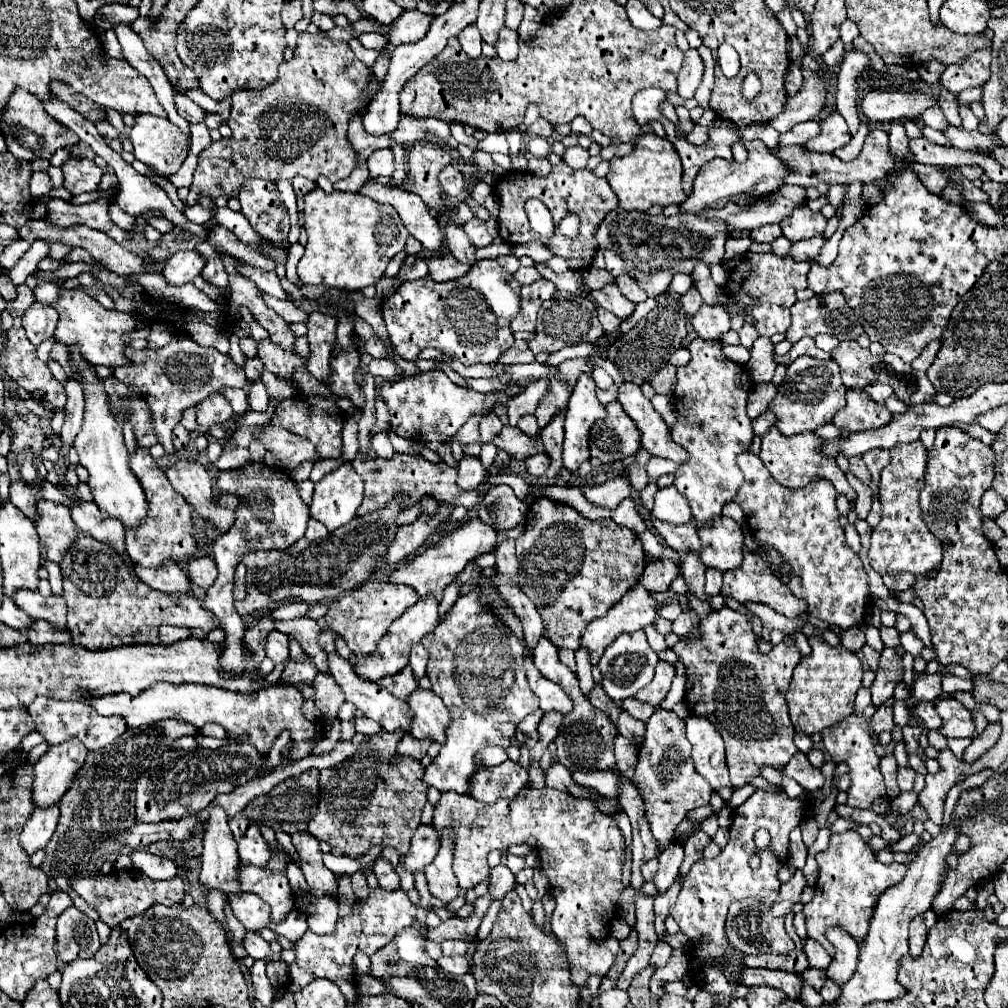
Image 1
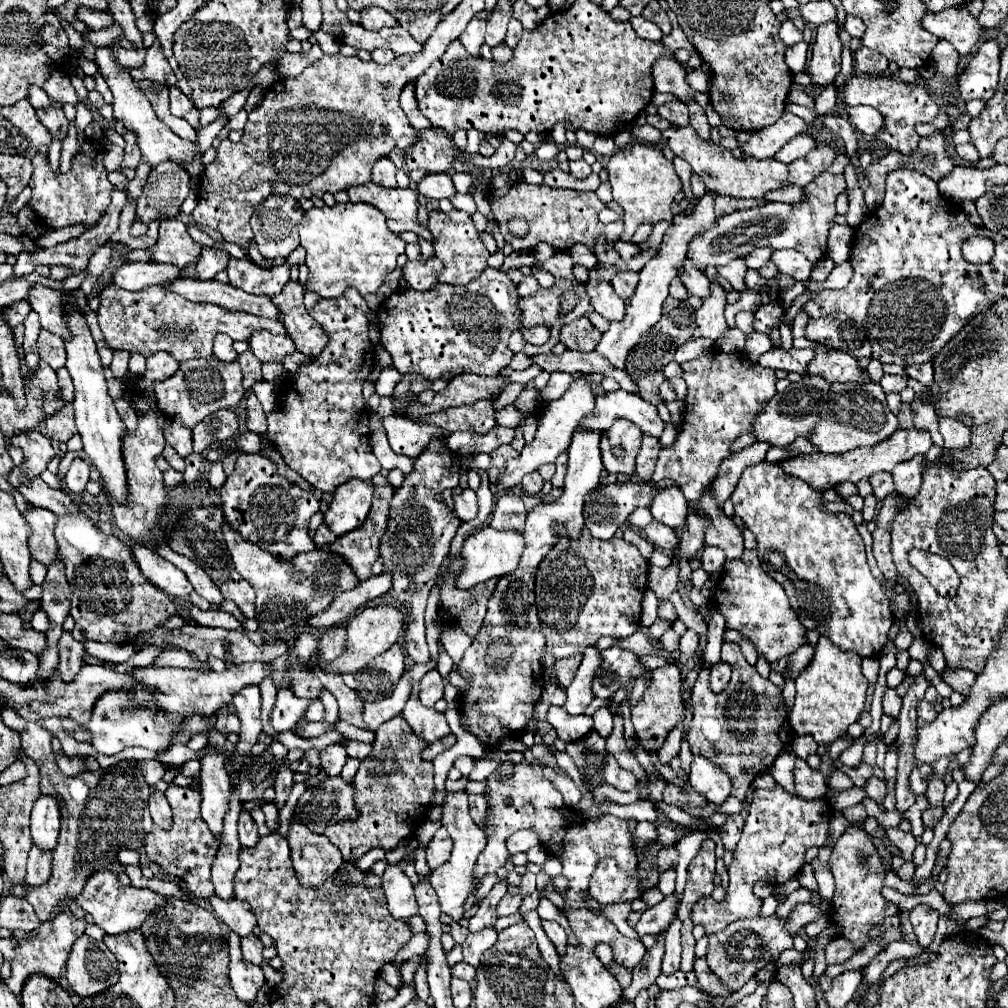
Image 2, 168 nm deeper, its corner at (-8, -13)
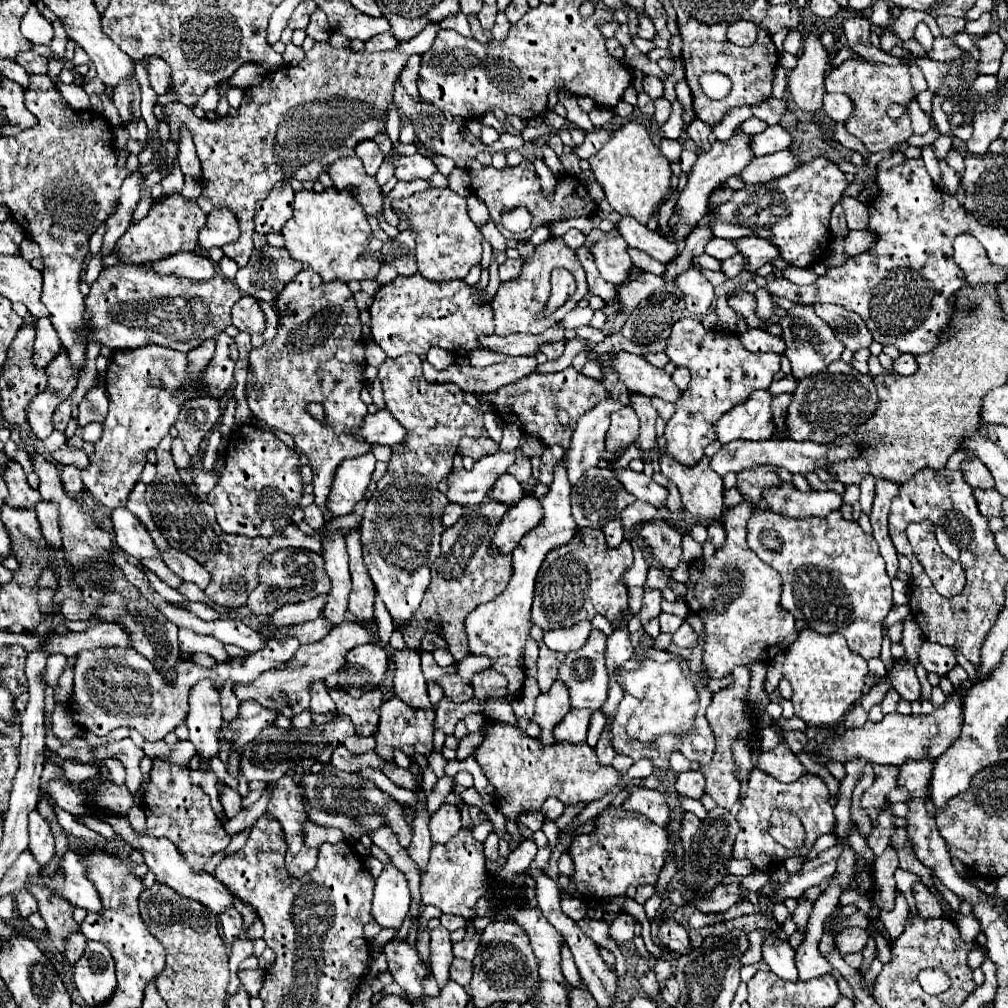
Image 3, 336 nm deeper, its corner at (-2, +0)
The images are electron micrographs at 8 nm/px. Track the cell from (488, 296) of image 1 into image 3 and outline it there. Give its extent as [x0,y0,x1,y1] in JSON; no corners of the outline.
[370,273,494,359]

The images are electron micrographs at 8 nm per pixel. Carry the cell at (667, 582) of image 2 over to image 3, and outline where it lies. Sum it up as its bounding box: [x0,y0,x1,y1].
[640,589,662,623]

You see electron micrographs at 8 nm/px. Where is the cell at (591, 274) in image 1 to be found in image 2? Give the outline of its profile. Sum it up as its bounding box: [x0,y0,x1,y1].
[538,250,573,279]

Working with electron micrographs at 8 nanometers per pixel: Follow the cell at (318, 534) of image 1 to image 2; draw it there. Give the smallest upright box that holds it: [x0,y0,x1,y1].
[314,522,336,546]

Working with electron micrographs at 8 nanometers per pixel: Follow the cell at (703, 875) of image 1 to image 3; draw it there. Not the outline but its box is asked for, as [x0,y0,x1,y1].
[732,769,836,869]

